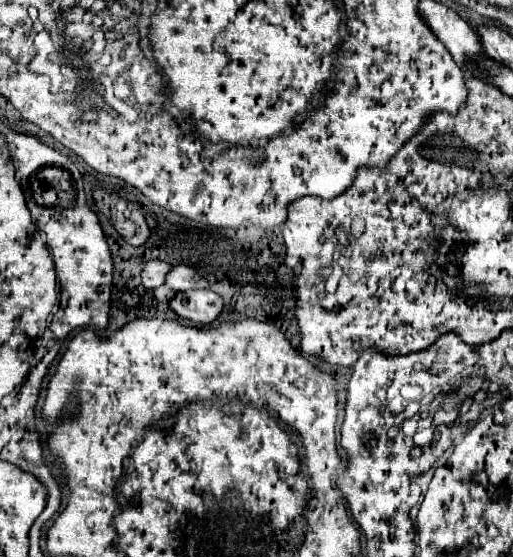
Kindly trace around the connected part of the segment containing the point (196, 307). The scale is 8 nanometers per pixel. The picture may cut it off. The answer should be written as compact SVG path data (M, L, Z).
M211 290L181 292L171 300L171 310L197 324L213 324L223 312L223 298Z

